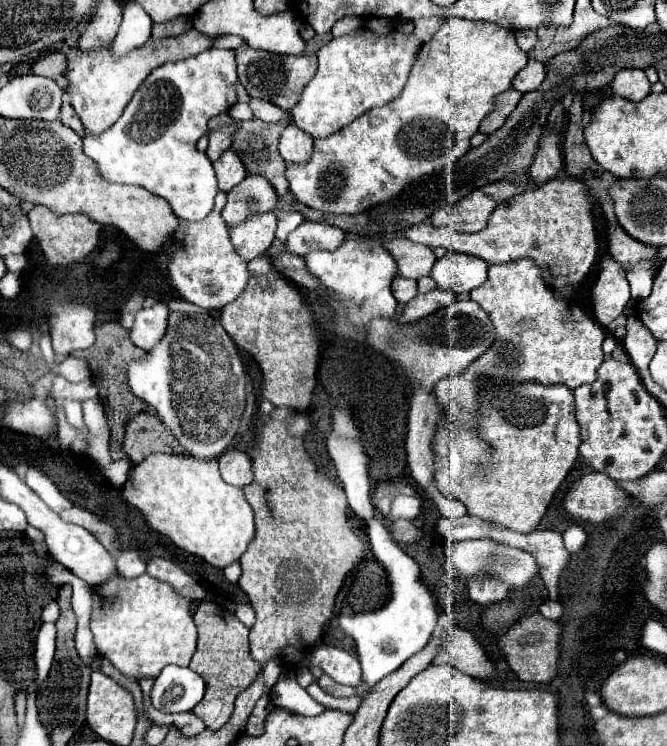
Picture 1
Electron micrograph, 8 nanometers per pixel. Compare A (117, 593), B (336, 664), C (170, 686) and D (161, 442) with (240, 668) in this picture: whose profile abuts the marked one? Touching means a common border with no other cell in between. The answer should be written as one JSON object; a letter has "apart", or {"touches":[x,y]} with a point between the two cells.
{"A":{"touches":[197,635]},"B":"apart","C":{"touches":[204,686]},"D":"apart"}

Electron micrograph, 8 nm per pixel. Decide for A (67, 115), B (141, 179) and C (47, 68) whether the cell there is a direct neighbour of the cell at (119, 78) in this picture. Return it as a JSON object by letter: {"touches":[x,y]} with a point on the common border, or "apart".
{"A":{"touches":[78,116]},"B":{"touches":[140,86]},"C":{"touches":[67,69]}}

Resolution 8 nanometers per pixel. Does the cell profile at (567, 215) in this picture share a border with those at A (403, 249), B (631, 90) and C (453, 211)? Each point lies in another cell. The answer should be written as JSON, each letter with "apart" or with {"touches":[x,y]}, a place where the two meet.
{"A":{"touches":[416,242]},"B":"apart","C":{"touches":[468,232]}}

